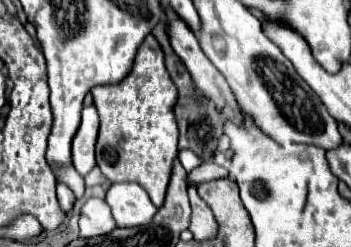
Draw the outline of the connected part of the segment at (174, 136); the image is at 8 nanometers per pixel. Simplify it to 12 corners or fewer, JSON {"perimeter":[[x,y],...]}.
{"perimeter":[[146,36],[94,86],[96,164],[162,206],[178,156],[176,86]]}

